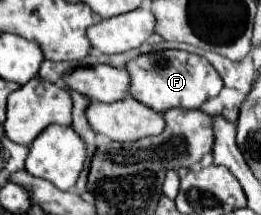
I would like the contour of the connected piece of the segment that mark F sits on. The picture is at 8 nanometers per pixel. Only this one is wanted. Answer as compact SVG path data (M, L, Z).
M160 50L150 52L140 58L134 58L126 64L132 84L130 84L130 96L138 102L146 102L146 106L152 106L156 112L166 112L172 108L200 108L208 98L216 96L224 82L216 68L202 56L182 52L182 50Z

